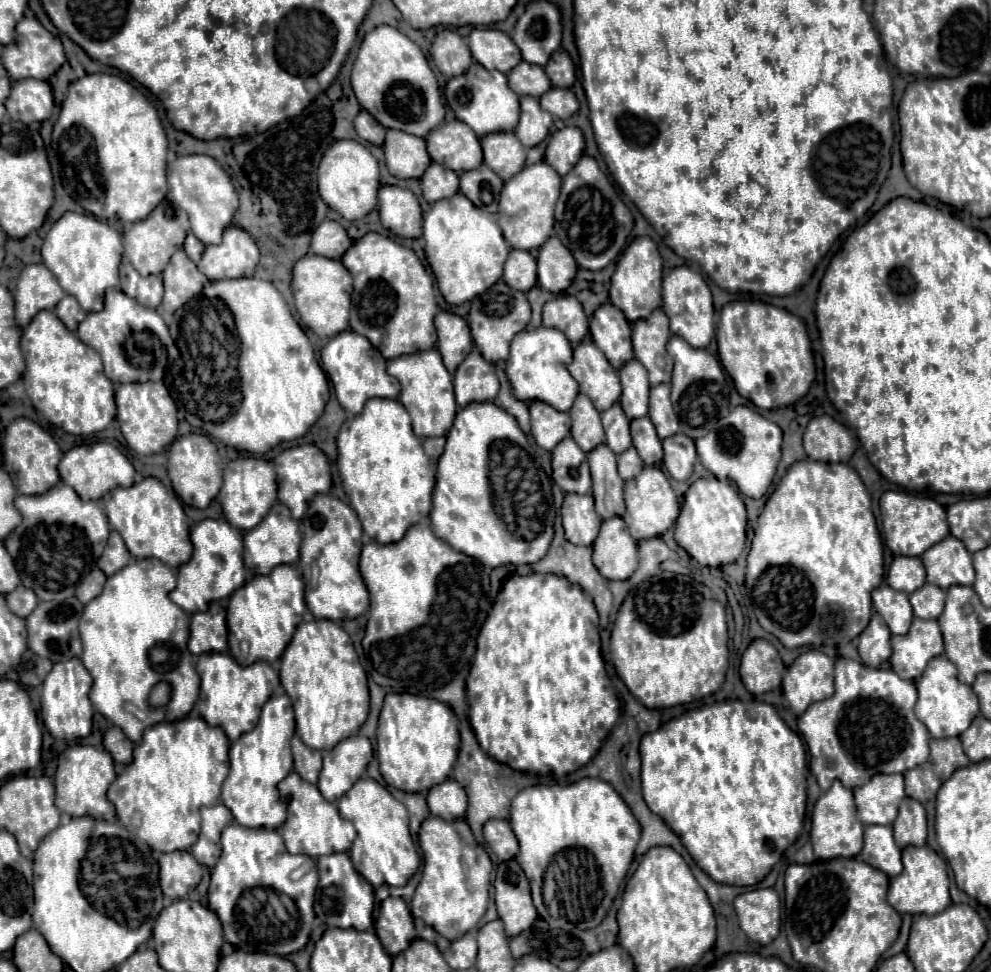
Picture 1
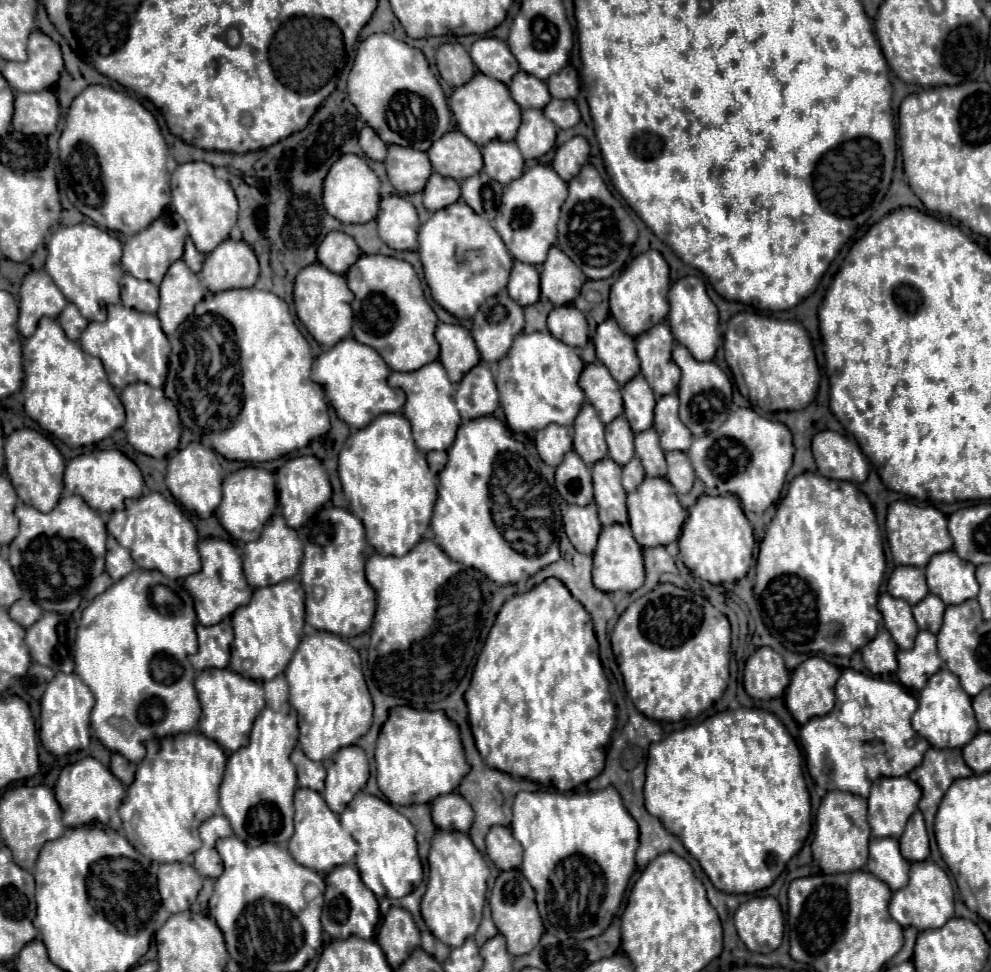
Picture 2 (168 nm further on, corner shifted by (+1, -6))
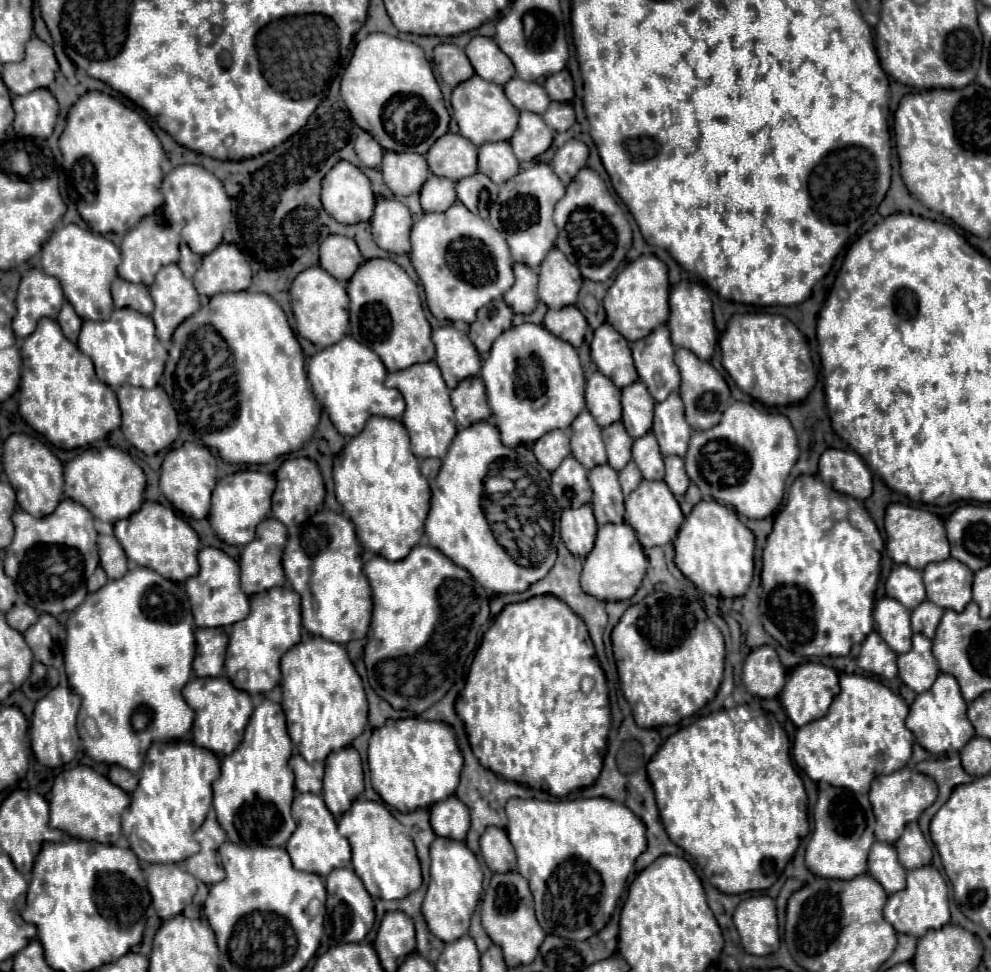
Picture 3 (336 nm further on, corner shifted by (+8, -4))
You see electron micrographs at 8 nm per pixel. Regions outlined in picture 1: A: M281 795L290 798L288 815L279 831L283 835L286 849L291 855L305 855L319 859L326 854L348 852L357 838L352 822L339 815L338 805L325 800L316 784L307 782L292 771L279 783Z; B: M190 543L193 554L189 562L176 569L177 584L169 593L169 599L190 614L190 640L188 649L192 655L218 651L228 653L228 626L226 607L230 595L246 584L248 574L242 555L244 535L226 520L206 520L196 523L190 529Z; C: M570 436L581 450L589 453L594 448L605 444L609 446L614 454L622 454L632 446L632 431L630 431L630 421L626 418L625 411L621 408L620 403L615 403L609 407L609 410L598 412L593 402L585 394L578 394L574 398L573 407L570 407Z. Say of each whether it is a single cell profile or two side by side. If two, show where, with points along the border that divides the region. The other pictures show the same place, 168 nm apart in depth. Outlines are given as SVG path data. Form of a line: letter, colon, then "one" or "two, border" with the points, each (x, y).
A: one
B: two, border (224, 601), (215, 600), (206, 610), (198, 610), (190, 615)
C: two, border (600, 412), (602, 427), (604, 442)

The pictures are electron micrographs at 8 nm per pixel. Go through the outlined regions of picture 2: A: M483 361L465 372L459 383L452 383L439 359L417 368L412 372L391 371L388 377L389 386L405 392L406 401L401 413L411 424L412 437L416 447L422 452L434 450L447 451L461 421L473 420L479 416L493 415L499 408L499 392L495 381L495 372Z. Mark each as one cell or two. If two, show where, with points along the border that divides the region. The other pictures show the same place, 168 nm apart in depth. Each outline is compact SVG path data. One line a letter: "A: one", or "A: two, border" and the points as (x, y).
A: two, border (456, 384), (452, 397), (461, 420)

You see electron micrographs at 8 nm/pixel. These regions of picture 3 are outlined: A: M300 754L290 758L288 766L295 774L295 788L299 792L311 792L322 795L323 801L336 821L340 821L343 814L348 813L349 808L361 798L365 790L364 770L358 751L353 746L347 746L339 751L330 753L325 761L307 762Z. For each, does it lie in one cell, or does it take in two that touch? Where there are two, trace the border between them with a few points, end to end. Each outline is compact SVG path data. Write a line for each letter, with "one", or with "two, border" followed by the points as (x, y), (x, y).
A: two, border (324, 761), (321, 779), (322, 794)

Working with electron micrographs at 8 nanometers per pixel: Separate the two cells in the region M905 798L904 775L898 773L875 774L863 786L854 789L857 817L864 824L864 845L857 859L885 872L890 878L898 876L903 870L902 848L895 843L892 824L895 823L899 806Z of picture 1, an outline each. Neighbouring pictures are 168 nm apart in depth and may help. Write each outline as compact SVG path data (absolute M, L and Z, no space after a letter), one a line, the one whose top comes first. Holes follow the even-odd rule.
M875 774L863 786L854 789L854 802L857 807L857 817L866 826L884 825L889 826L895 823L899 806L906 798L904 775Z
M892 825L864 827L864 845L857 859L885 872L890 878L901 874L902 848L895 843Z

